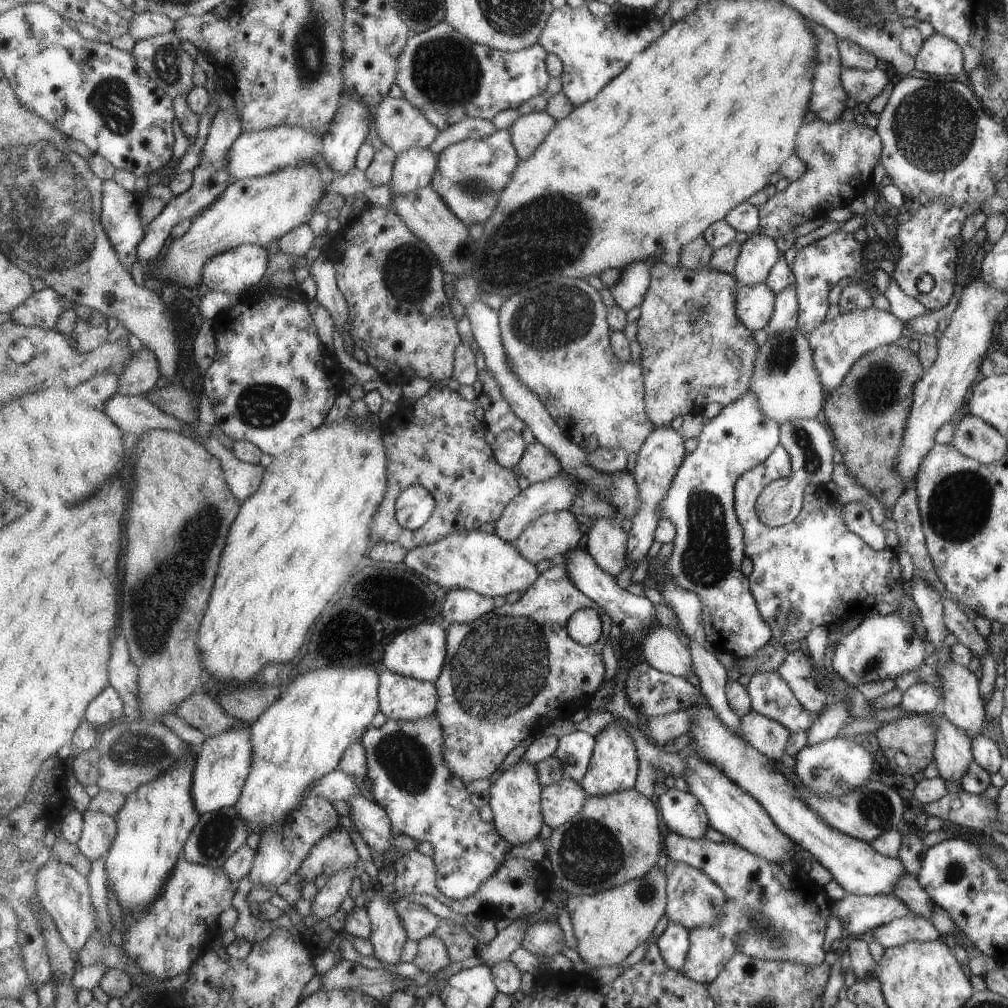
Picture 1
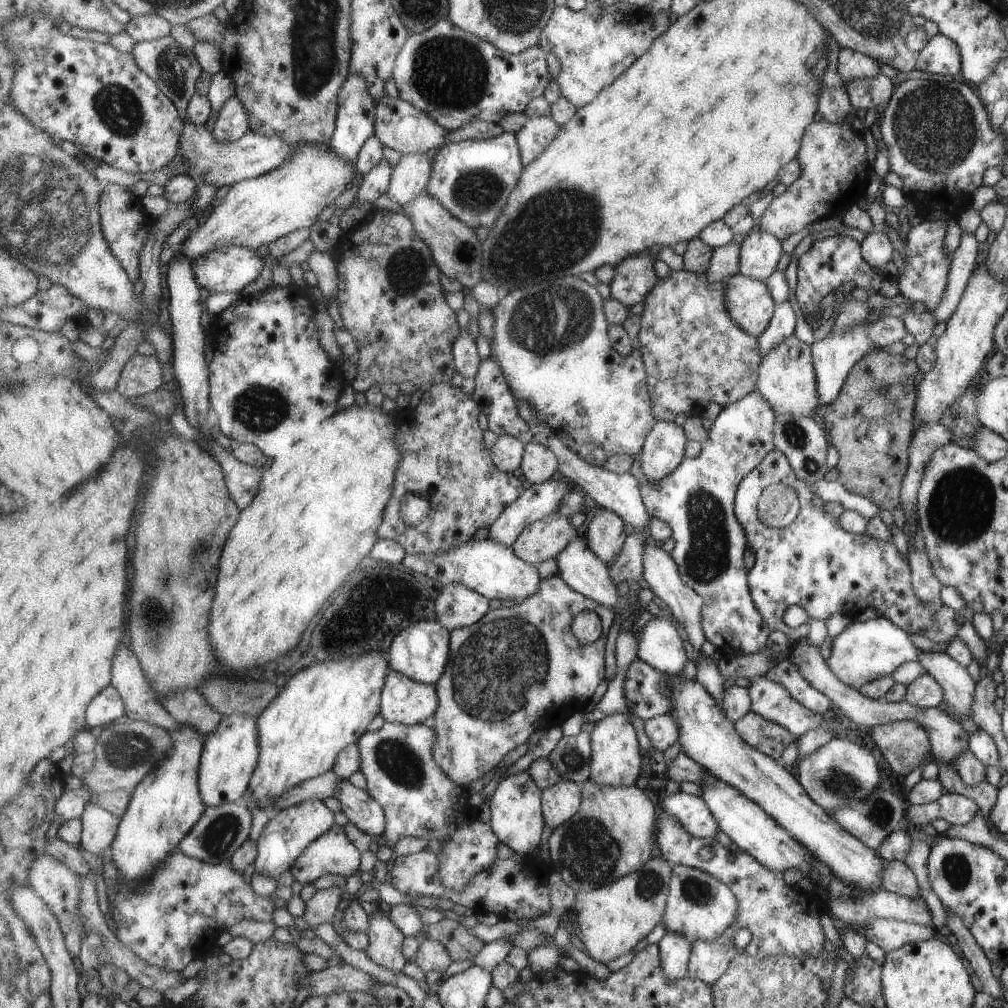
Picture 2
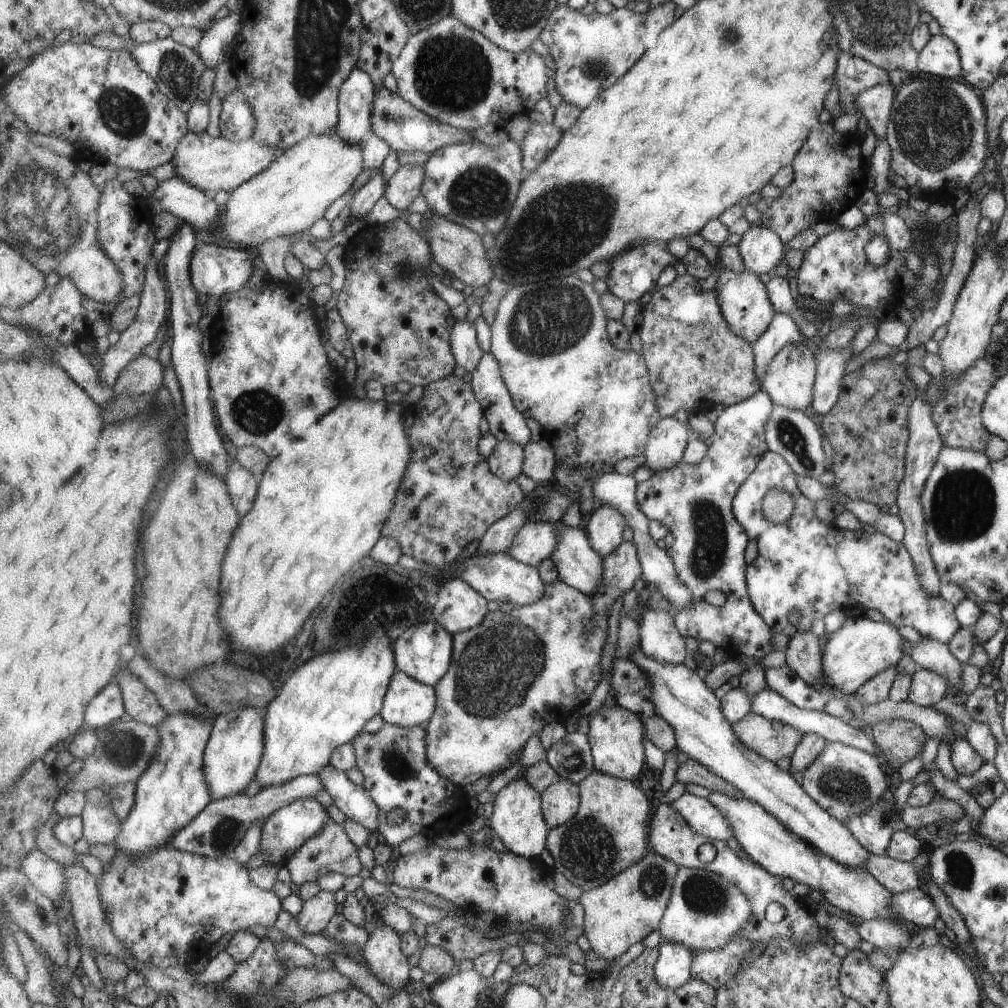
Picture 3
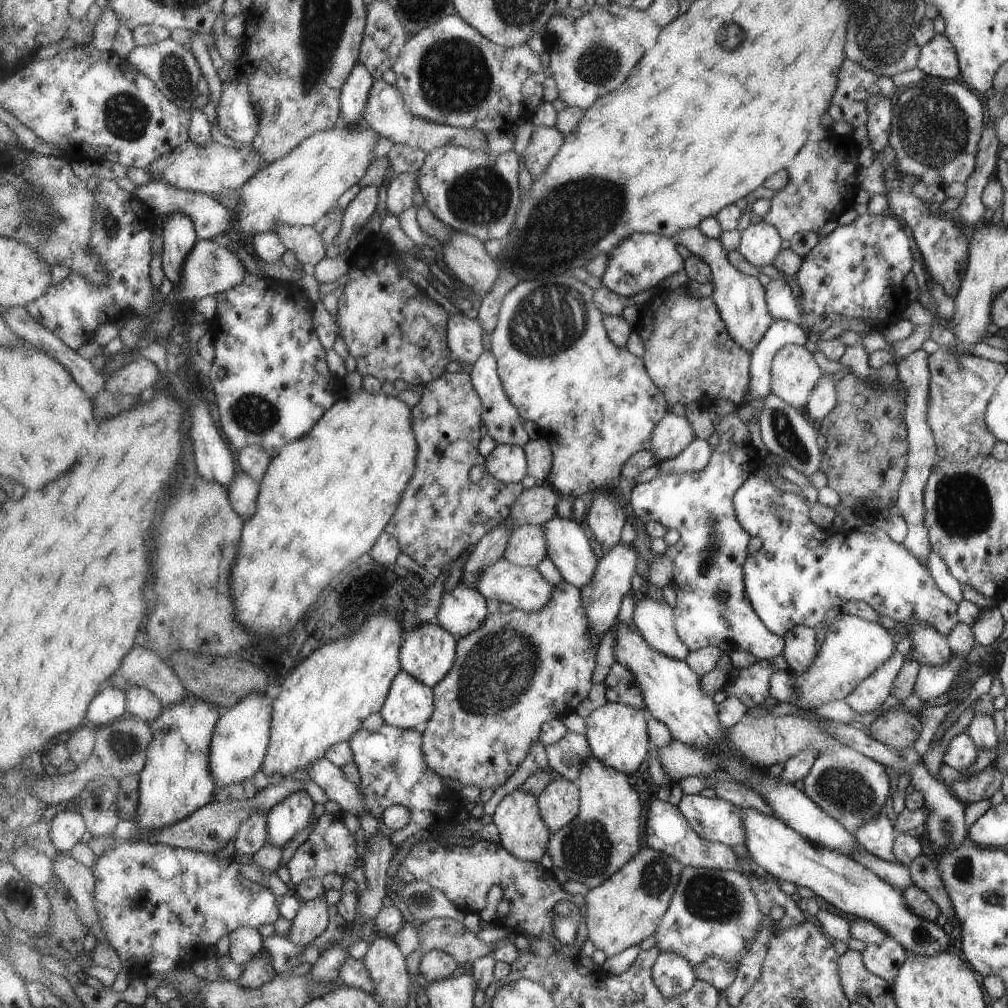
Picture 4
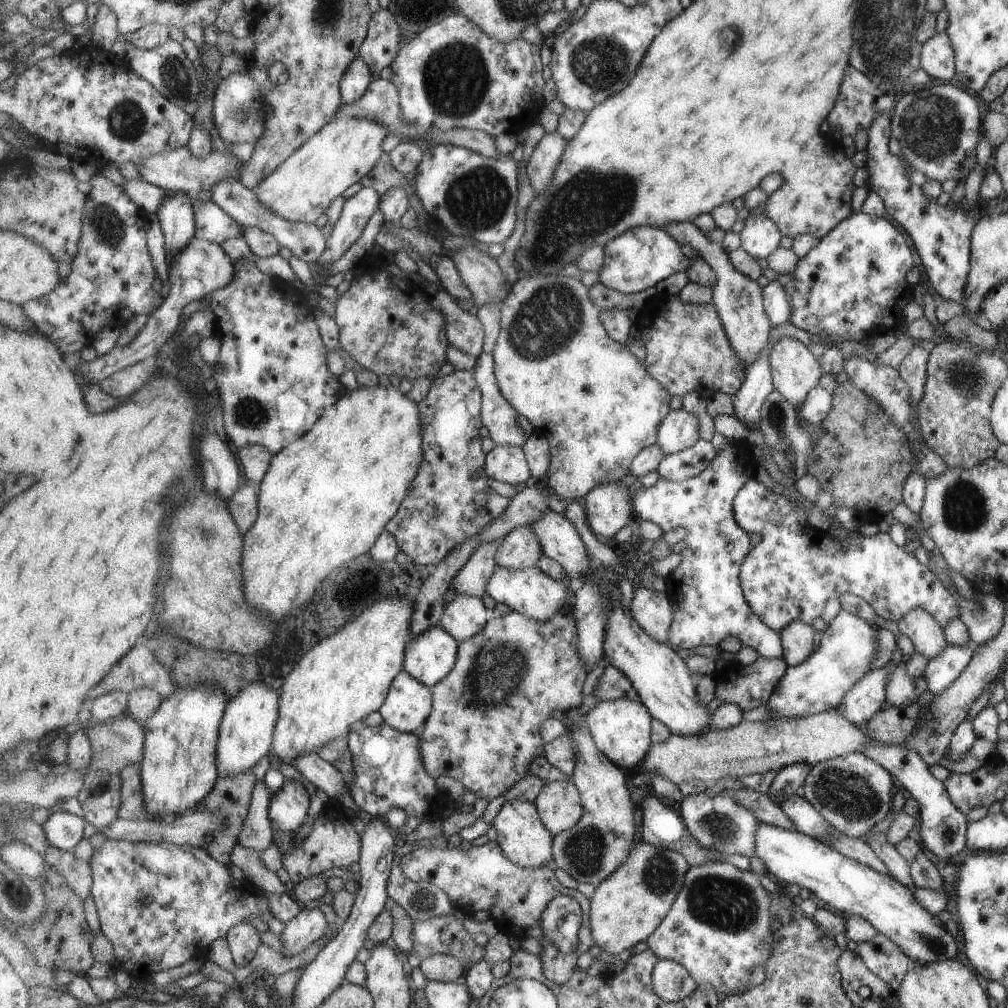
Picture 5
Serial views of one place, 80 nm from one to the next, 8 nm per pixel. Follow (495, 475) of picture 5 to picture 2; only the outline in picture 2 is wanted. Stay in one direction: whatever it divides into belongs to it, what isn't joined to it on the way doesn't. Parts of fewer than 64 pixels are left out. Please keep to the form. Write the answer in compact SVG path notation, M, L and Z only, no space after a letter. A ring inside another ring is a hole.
M512 435L501 436L496 440L490 452L493 452L495 466L506 474L513 474L522 468L526 444Z

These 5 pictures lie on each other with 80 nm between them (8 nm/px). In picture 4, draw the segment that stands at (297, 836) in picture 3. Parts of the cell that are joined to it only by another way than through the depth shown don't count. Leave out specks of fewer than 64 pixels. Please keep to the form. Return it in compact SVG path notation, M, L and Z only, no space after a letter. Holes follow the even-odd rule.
M304 789L290 794L286 801L276 804L268 812L268 843L284 848L299 830L311 824L313 808L315 800Z

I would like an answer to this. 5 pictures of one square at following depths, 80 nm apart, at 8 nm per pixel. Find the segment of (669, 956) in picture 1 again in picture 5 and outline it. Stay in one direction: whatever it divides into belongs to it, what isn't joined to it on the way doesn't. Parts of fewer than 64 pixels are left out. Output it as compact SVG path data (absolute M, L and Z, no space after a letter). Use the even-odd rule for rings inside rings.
M659 959L654 970L654 991L667 1002L687 998L698 989L698 982L680 962Z

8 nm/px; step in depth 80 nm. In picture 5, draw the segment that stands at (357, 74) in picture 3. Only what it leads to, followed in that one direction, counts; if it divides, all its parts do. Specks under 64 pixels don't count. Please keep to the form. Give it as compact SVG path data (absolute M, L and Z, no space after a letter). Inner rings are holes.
M357 57L346 70L341 81L342 105L348 105L359 100L368 89L368 86L375 80L370 64L361 57Z

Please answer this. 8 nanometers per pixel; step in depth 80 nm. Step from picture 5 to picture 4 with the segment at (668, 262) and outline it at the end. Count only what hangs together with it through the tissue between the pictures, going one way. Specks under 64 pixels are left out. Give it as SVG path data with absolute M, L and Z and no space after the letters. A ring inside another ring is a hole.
M633 233L607 255L609 260L603 284L626 297L657 288L662 280L686 268L686 260L679 254L676 240L655 233Z

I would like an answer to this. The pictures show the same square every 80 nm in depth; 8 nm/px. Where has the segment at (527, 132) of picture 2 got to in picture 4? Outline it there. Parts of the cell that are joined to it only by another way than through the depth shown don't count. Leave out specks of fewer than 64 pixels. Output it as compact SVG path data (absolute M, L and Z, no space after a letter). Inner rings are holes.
M536 127L525 152L525 166L532 178L537 179L545 174L565 141L566 136L557 127Z

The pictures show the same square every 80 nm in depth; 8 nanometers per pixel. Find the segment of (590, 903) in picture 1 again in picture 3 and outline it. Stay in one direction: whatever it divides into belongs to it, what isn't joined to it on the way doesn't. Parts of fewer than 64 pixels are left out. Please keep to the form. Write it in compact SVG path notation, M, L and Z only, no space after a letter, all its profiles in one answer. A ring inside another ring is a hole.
M651 850L638 863L622 870L609 882L583 891L579 897L585 908L583 934L591 944L591 951L613 961L658 930L670 905L680 868L675 861Z

